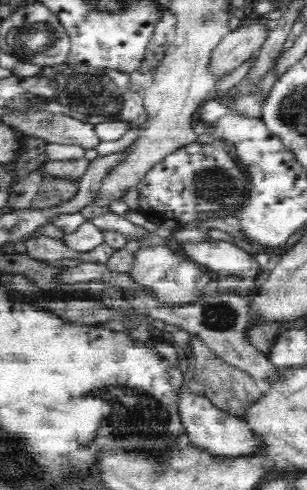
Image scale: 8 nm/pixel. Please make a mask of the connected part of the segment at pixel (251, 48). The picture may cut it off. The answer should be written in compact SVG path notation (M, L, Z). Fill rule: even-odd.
M260 24L240 26L230 31L212 51L208 62L208 73L214 77L214 82L222 80L252 58L264 44L266 32L267 28Z

